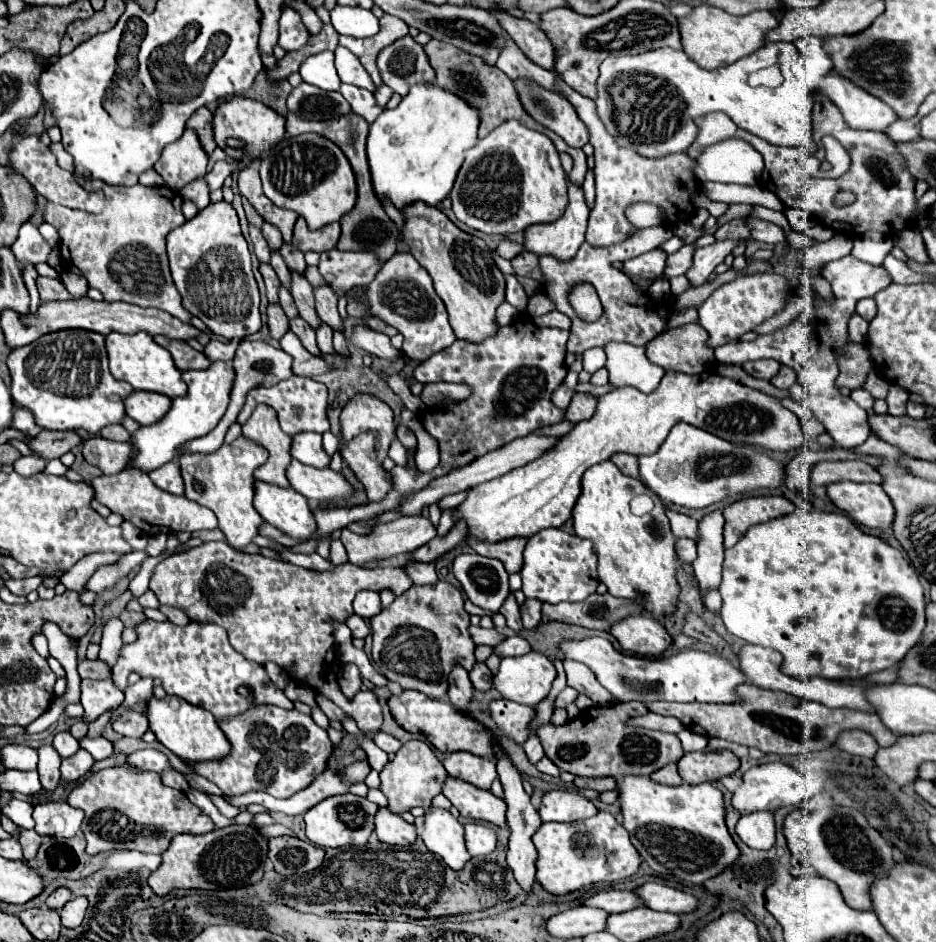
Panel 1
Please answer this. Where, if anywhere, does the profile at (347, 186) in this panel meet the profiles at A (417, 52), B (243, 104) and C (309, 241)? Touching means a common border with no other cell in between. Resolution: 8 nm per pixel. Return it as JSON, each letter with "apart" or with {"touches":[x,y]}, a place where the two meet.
{"A":"apart","B":{"touches":[273,145]},"C":{"touches":[316,228]}}

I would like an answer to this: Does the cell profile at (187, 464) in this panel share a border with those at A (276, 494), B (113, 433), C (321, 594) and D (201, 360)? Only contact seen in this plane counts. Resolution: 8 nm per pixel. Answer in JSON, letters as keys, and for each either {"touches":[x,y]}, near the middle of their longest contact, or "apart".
{"A":{"touches":[255,506]},"B":"apart","C":{"touches":[232,546]},"D":"apart"}

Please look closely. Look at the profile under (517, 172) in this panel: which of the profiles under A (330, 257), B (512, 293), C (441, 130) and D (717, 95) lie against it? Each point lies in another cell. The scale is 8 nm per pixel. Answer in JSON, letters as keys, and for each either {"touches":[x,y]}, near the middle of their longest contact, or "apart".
{"A":"apart","B":"apart","C":{"touches":[462,164]},"D":"apart"}

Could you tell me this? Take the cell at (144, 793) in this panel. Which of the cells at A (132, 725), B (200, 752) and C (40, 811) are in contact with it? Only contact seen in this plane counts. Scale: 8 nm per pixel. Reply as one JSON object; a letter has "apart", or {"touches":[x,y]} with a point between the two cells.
{"A":"apart","B":"apart","C":{"touches":[77,808]}}

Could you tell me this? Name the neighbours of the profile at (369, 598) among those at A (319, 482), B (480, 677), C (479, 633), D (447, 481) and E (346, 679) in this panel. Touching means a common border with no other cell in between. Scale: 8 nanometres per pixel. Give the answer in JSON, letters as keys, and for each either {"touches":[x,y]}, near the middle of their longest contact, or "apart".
{"A":"apart","B":"apart","C":"apart","D":"apart","E":"apart"}

